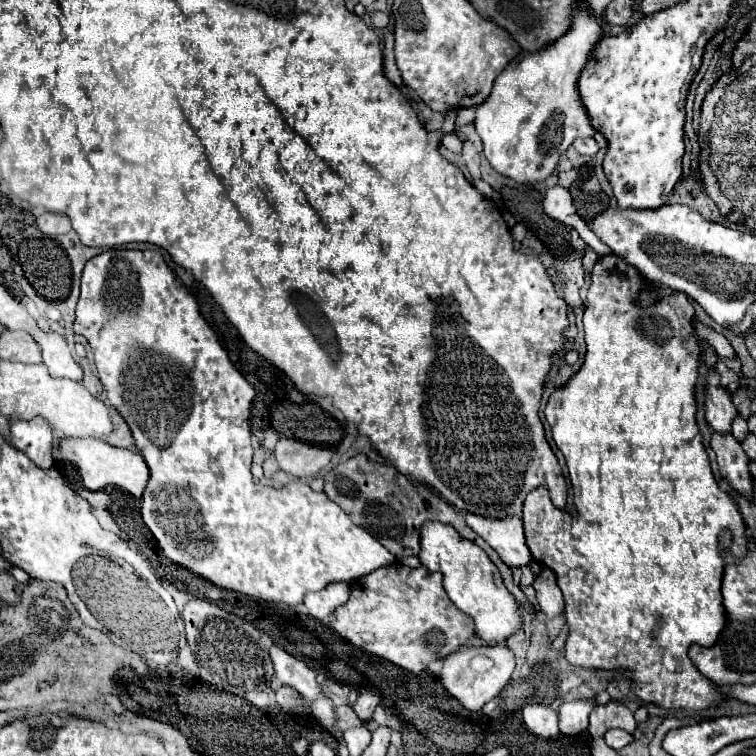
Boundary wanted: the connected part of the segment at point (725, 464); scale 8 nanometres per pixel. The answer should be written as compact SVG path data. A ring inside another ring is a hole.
M711 430L711 448L717 454L717 464L721 470L721 478L731 490L737 490L745 496L751 496L751 474L747 468L749 458L745 456L741 444L731 434L721 434Z

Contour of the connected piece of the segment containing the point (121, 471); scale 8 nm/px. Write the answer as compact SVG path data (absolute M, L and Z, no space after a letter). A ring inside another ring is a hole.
M57 438L55 448L53 448L55 460L67 460L77 466L81 472L83 486L87 490L101 490L105 486L119 486L133 494L135 498L141 498L145 492L145 486L149 482L149 466L143 460L139 452L127 450L127 448L117 448L111 446L103 440L69 440L69 438Z

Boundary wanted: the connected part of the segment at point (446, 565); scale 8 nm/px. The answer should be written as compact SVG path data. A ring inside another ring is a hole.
M437 520L425 522L421 526L419 560L429 572L441 572L447 578L447 594L451 602L475 620L477 636L487 642L505 642L505 638L519 628L519 606L505 588L497 566L489 560L485 550L459 536L453 526Z

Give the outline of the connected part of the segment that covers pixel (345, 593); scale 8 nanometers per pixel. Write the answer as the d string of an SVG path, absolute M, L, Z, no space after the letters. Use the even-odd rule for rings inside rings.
M333 582L325 590L319 590L313 596L305 596L305 608L309 616L323 620L331 618L337 606L343 606L349 600L349 584L345 582Z

